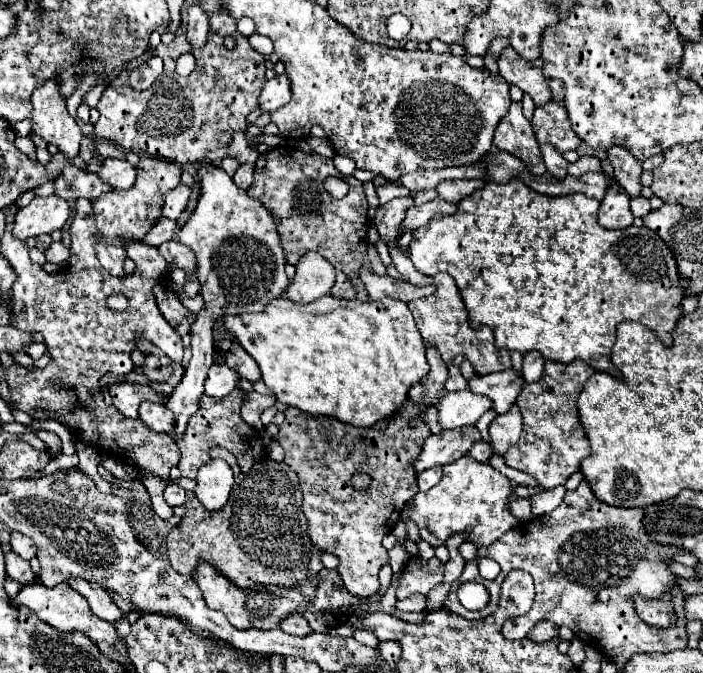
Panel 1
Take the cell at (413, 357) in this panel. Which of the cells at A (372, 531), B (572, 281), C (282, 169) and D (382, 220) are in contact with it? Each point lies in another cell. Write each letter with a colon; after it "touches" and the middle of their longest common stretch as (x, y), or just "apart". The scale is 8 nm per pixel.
A: touches (342, 421)
B: apart
C: touches (361, 301)
D: apart

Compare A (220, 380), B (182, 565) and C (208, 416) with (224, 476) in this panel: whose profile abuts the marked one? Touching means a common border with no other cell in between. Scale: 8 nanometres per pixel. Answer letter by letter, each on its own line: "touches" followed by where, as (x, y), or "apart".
A: apart
B: touches (220, 507)
C: touches (200, 467)

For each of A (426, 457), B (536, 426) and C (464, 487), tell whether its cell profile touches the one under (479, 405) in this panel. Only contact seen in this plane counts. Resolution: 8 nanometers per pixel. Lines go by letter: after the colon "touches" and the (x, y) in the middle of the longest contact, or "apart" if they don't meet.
A: touches (458, 428)
B: apart
C: apart

